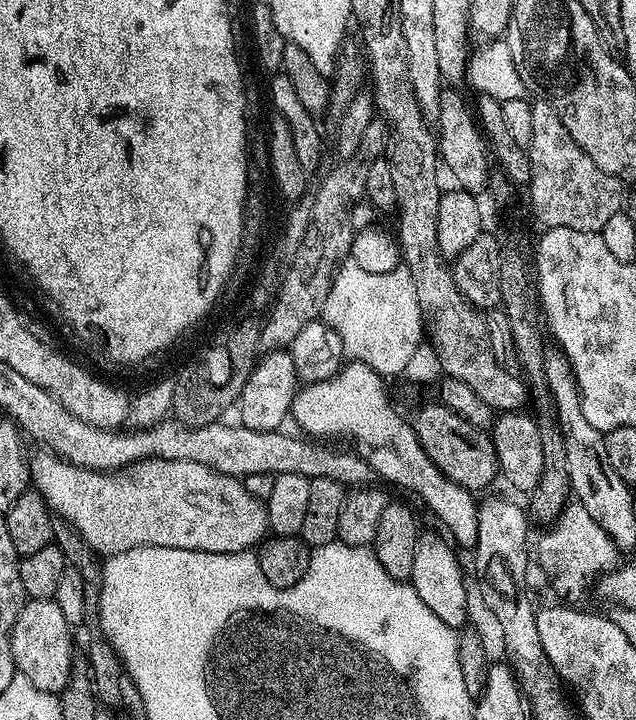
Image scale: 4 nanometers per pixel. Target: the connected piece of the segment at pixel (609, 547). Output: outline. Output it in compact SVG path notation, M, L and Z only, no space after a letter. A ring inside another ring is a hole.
M570 502L560 512L559 518L547 529L548 532L534 544L534 560L540 563L542 571L548 575L552 588L568 602L580 602L584 596L584 576L599 577L617 567L618 549L606 530L579 502ZM568 599L568 600L567 600Z

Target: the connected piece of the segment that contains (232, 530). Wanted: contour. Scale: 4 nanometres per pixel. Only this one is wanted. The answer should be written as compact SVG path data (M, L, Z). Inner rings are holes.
M40 450L37 456L35 453L31 457L30 467L31 483L35 491L42 493L48 507L59 519L73 524L85 542L104 558L146 546L214 554L248 552L270 532L265 501L254 498L254 494L246 490L243 479L215 472L189 460L144 460L113 473L94 472L91 468L77 468L53 452Z

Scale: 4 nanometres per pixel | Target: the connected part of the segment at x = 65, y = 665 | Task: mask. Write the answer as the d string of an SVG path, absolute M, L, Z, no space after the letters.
M55 599L28 600L20 611L10 638L10 650L16 663L17 673L26 678L38 690L59 694L67 686L71 676L74 651L72 652L73 625L66 622Z

